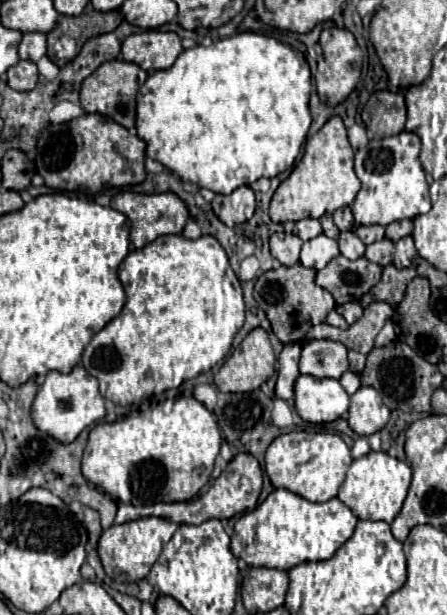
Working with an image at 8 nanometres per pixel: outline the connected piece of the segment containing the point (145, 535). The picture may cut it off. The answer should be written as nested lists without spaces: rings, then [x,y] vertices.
[[[143,517],[123,525],[111,525],[107,531],[101,533],[97,549],[107,577],[111,577],[115,583],[135,583],[145,579],[149,575],[151,565],[157,561],[163,545],[173,537],[175,531],[175,523],[157,517]]]

